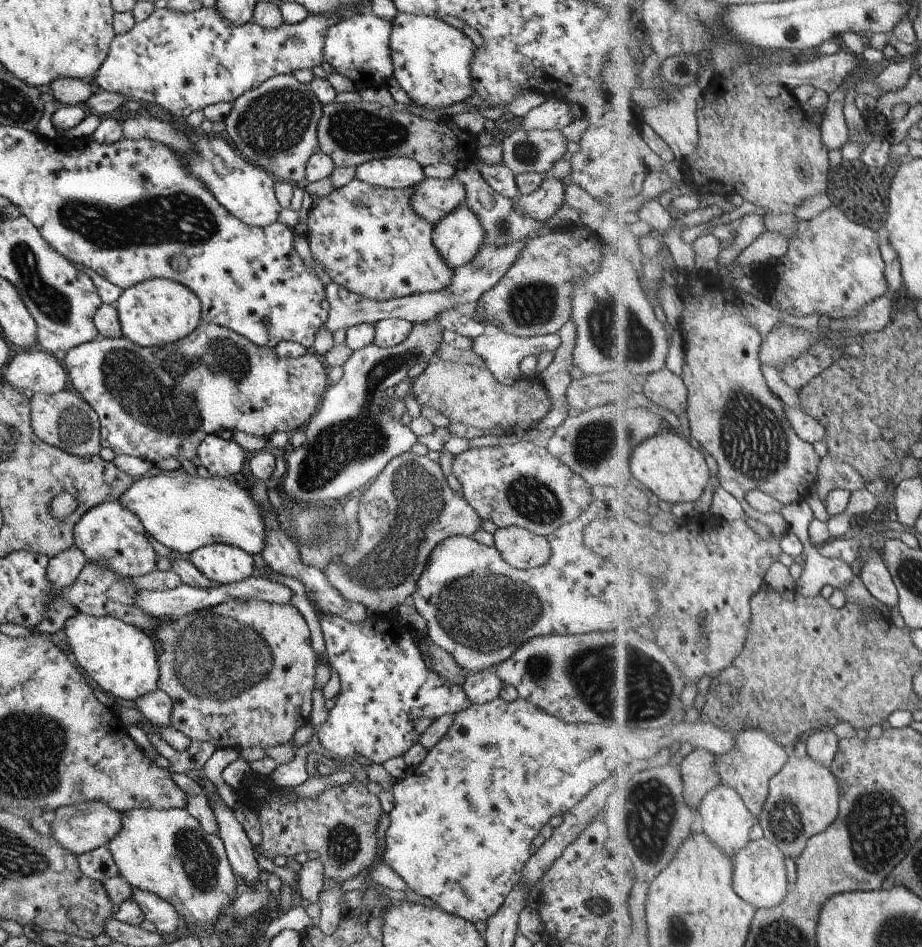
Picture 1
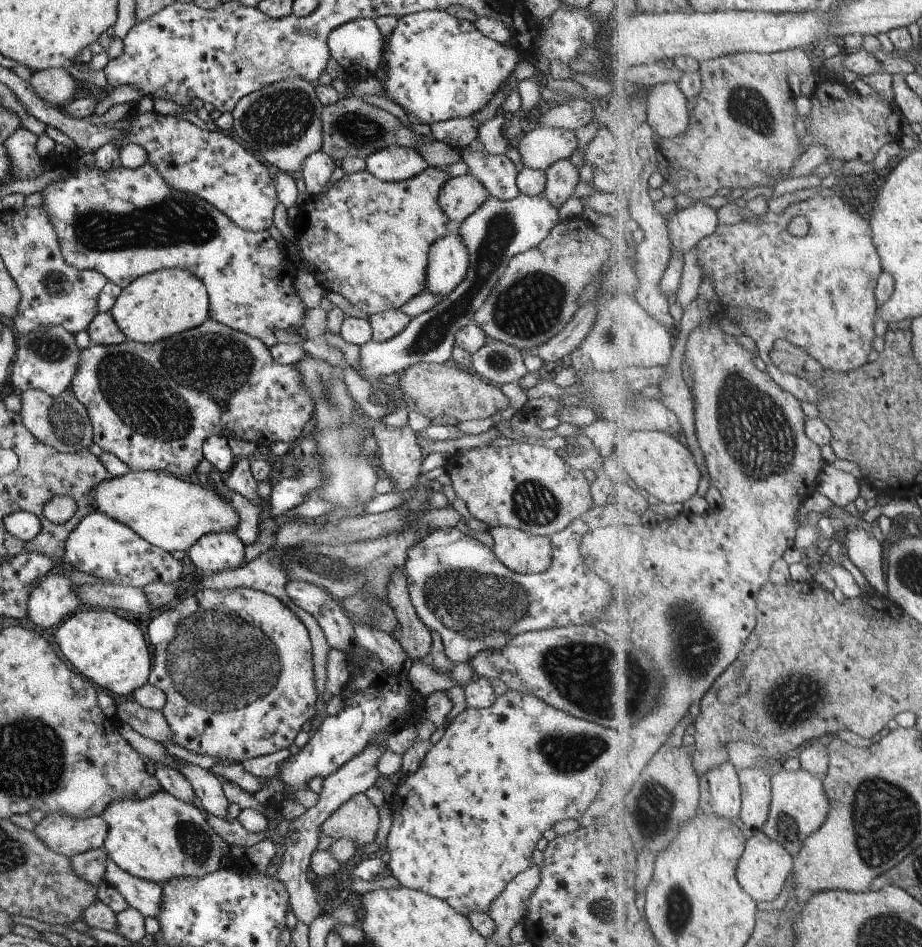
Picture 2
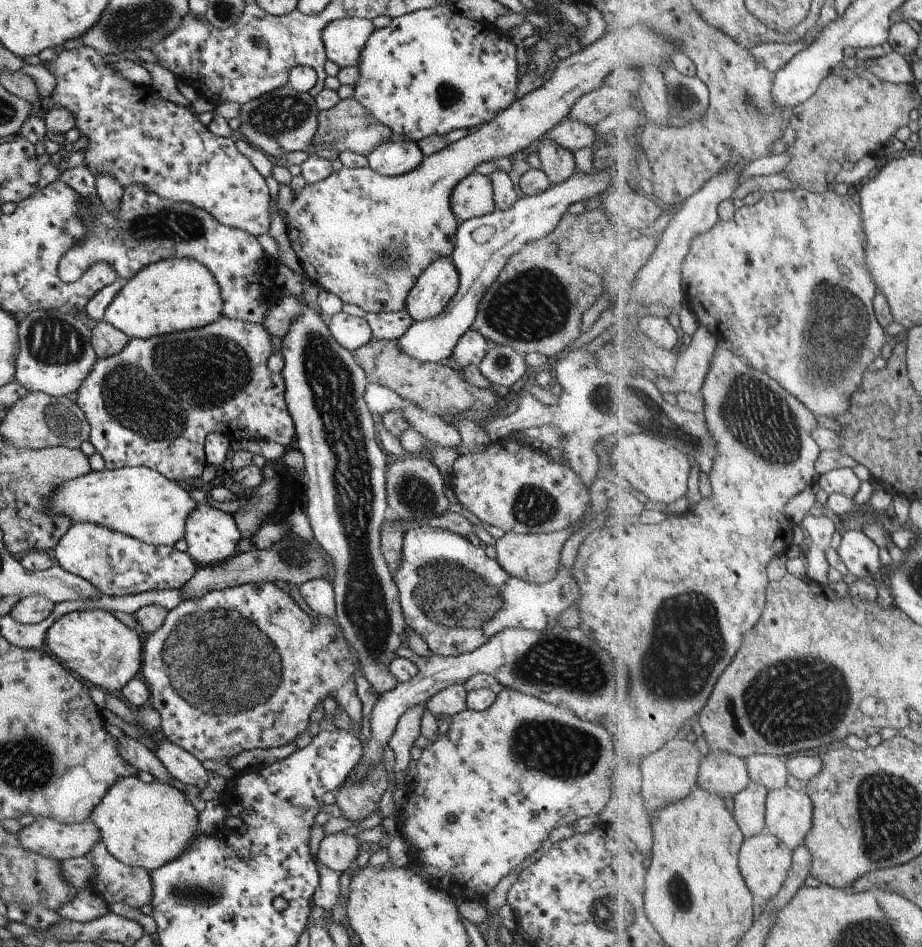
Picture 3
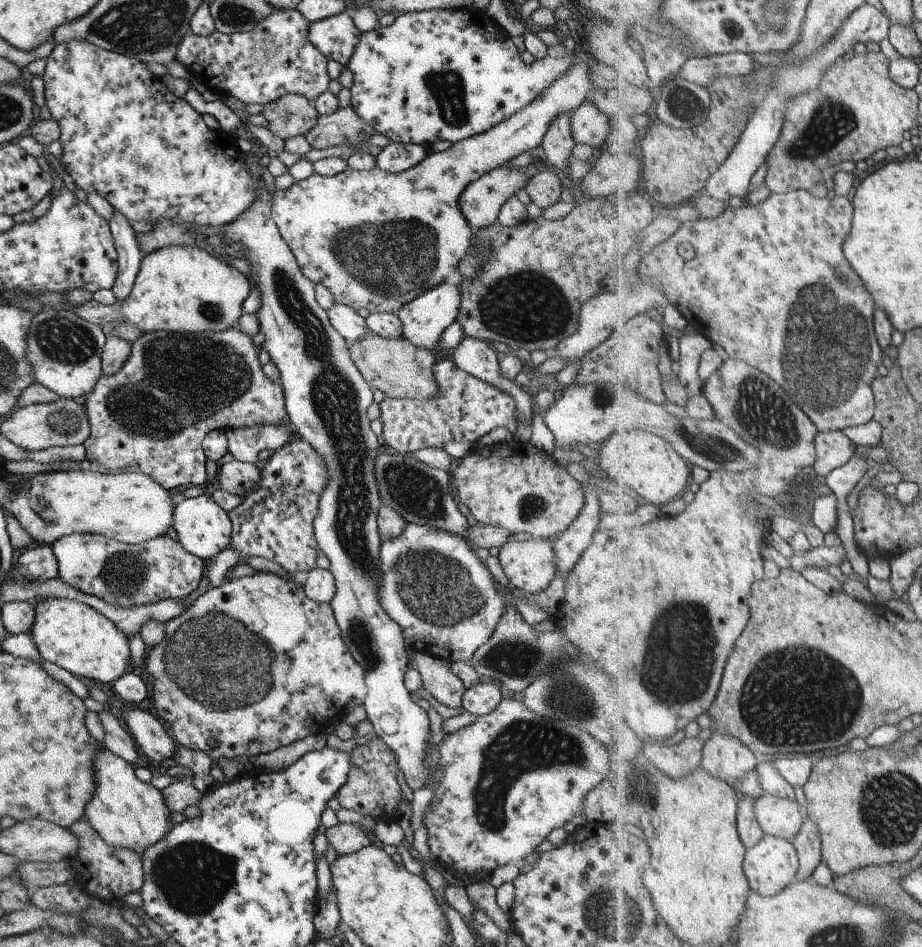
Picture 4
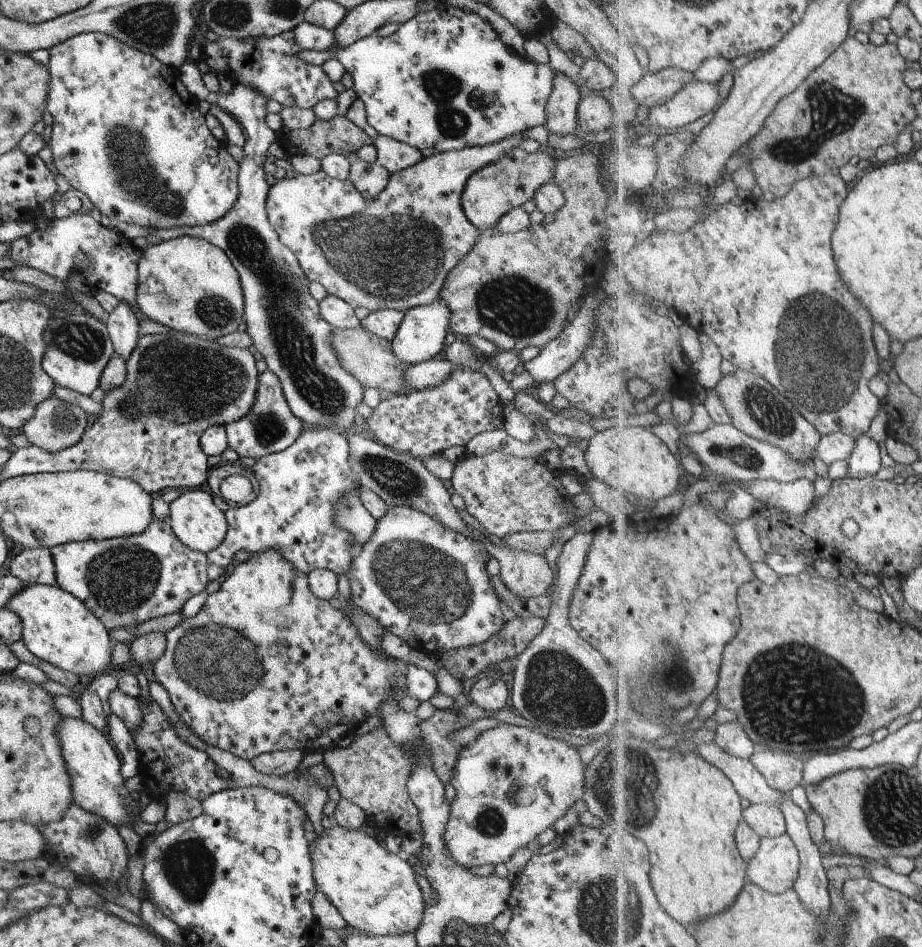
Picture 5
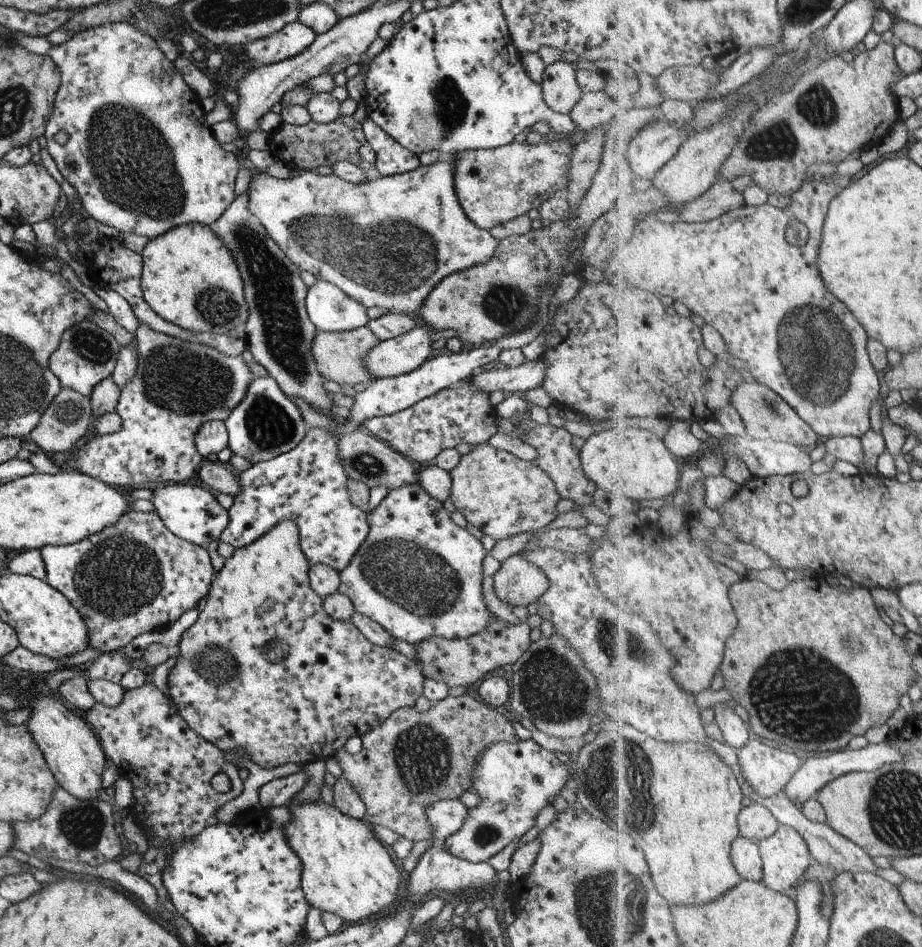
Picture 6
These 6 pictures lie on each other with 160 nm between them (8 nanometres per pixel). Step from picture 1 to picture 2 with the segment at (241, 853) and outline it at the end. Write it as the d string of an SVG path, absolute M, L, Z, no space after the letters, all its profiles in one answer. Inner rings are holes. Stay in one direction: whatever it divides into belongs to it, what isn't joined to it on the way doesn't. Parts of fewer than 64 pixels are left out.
M183 761L179 762L177 770L191 785L194 796L197 796L201 802L202 809L209 814L225 819L225 809L229 804L221 791L220 779L209 769Z

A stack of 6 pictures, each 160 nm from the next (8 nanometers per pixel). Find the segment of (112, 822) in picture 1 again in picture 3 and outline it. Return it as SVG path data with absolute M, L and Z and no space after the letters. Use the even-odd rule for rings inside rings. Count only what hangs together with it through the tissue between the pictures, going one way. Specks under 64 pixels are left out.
M37 817L15 836L25 850L56 861L83 857L100 840L98 830L89 820L66 825L51 817Z

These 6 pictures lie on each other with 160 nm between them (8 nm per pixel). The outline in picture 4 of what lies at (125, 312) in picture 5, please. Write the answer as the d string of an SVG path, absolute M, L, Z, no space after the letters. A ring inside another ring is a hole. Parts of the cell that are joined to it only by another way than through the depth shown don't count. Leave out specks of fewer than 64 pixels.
M112 209L112 215L107 221L114 248L117 252L117 271L114 284L111 286L112 294L116 300L123 302L131 290L133 280L139 272L142 254L137 248L135 235L127 218L119 213L119 210Z

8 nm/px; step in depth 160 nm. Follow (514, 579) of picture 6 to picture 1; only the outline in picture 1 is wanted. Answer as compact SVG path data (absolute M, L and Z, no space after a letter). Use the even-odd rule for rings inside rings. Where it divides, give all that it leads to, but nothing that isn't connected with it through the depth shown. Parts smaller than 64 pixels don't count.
M515 525L498 528L492 536L494 547L510 567L527 570L548 561L550 546L546 537Z

